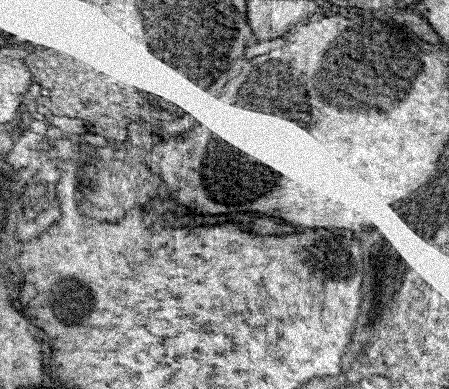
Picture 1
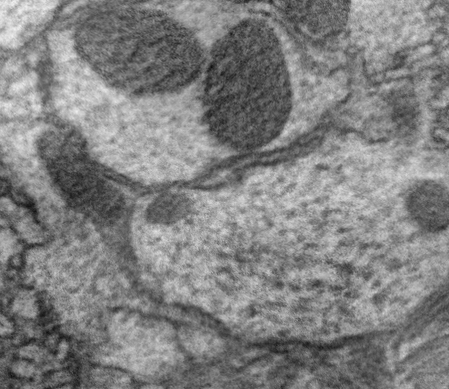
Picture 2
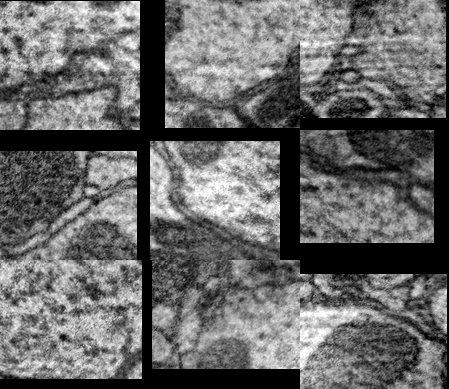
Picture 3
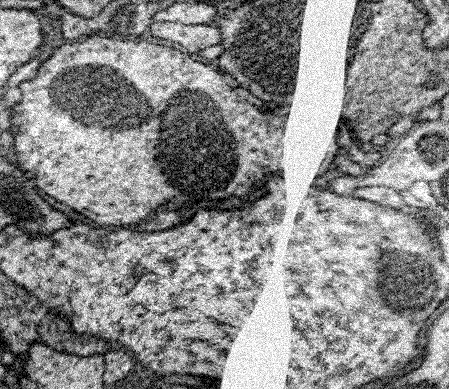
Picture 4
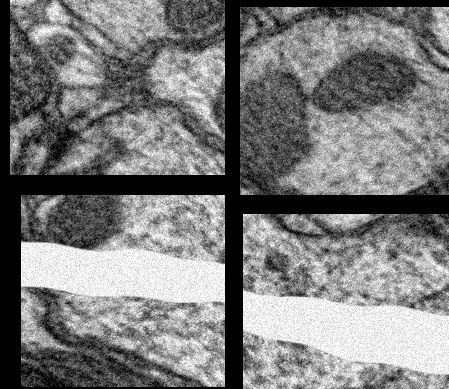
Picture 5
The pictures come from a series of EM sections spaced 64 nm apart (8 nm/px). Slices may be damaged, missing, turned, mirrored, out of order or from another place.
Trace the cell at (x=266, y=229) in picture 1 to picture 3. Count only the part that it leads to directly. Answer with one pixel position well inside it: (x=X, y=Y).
(x=425, y=199)

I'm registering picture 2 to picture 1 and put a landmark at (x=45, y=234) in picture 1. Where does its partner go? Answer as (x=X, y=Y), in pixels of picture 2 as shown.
(x=448, y=147)

